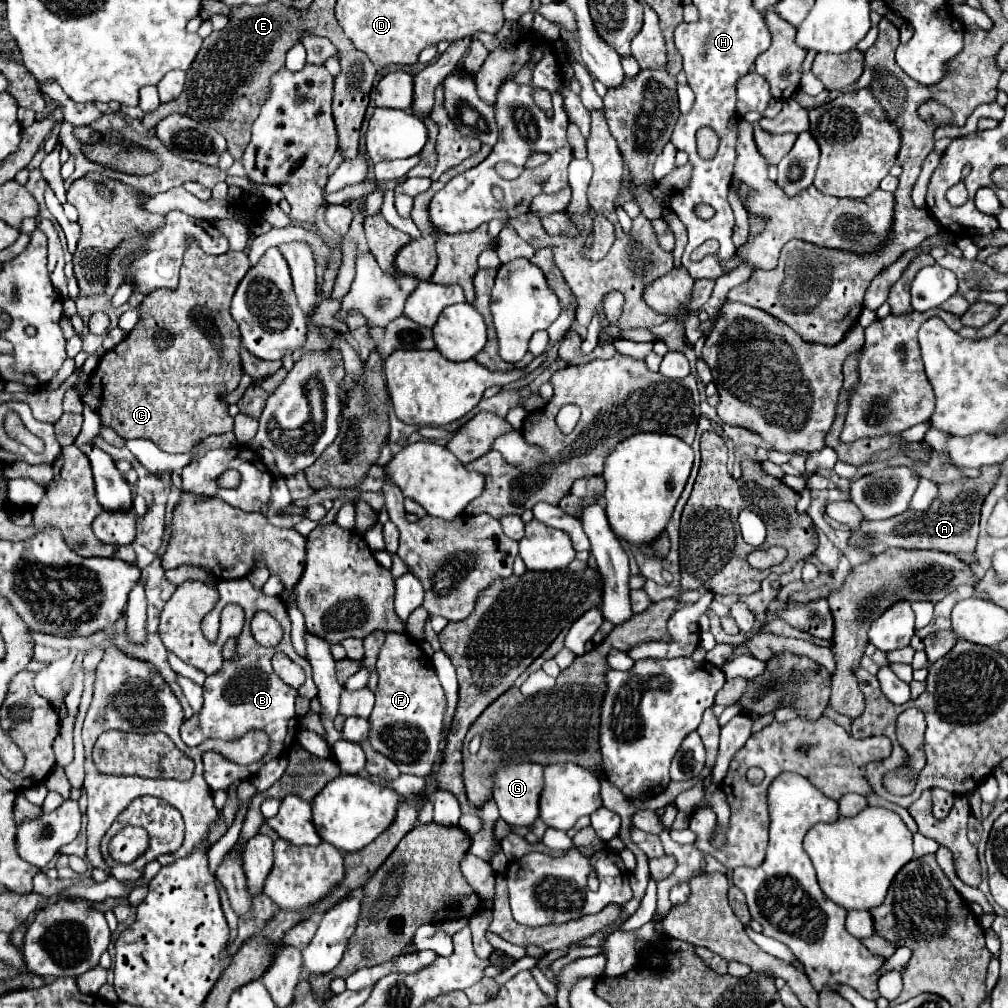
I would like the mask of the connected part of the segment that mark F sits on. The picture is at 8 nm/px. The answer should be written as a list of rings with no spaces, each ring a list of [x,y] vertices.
[[[388,632],[382,644],[382,650],[378,654],[376,668],[378,668],[380,678],[378,678],[378,688],[376,688],[376,706],[372,710],[372,720],[370,720],[372,748],[388,756],[400,768],[400,772],[414,774],[414,776],[428,776],[438,756],[438,744],[442,740],[444,714],[446,714],[446,696],[436,676],[434,664],[412,636]]]

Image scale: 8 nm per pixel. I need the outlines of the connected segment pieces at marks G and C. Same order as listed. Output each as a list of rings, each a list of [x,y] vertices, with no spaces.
[[[540,764],[506,766],[496,772],[494,800],[502,820],[512,826],[530,828],[538,818],[538,800],[544,788]]]
[[[186,236],[186,252],[178,288],[156,290],[146,296],[140,304],[142,316],[130,336],[116,348],[108,350],[98,362],[98,368],[90,374],[84,402],[100,416],[104,426],[112,426],[122,438],[152,440],[160,450],[170,454],[188,452],[210,434],[224,434],[234,428],[228,404],[220,396],[236,390],[242,378],[240,332],[238,324],[230,316],[230,302],[238,282],[248,270],[250,260],[246,252],[230,250],[222,256],[210,256],[198,248],[198,242],[192,236]]]

